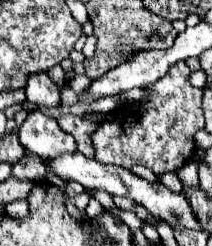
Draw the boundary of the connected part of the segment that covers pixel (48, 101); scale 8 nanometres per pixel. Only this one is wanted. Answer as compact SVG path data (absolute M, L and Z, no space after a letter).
M47 73L29 75L25 93L27 93L27 101L35 103L37 107L57 107L59 105L59 87L47 77Z

